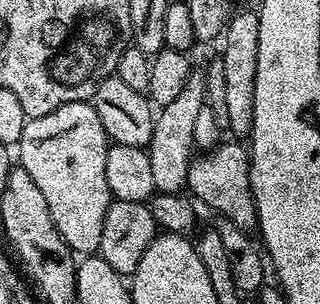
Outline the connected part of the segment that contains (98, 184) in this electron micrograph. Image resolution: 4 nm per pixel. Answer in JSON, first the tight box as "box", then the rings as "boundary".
{"box":[16,100,112,254],"boundary":[[[77,100],[71,104],[61,104],[59,108],[52,110],[52,114],[44,114],[35,120],[27,119],[24,134],[19,138],[16,145],[17,159],[18,156],[22,159],[19,160],[20,166],[24,170],[28,170],[28,174],[32,174],[32,182],[36,182],[36,186],[40,186],[40,194],[44,194],[44,202],[48,202],[48,214],[52,214],[52,222],[56,226],[56,230],[62,235],[64,242],[70,247],[70,251],[75,254],[94,254],[97,253],[100,246],[100,233],[104,231],[104,214],[108,210],[112,199],[108,190],[108,178],[104,178],[104,158],[106,157],[107,147],[108,137],[104,126],[100,126],[100,118],[96,114],[93,103],[85,100]]]}

